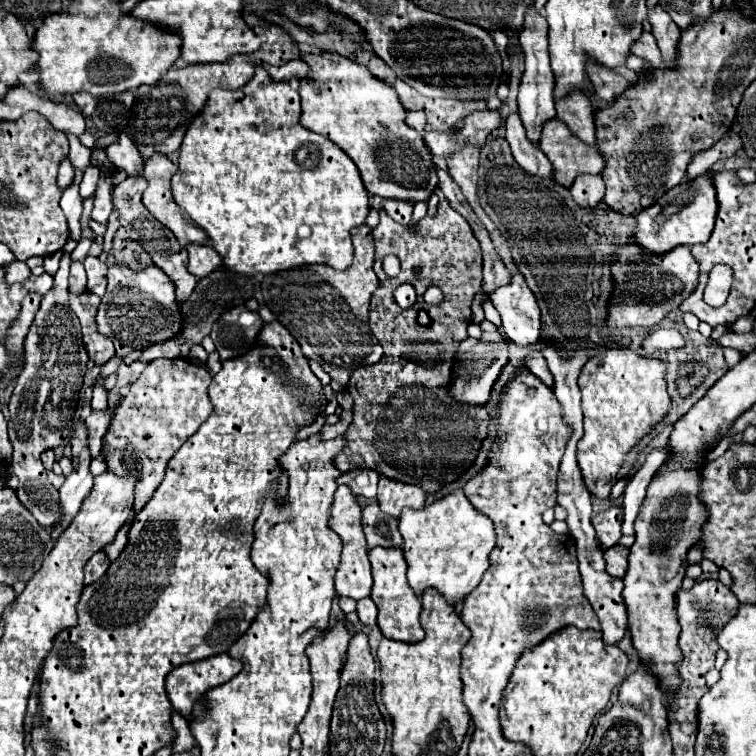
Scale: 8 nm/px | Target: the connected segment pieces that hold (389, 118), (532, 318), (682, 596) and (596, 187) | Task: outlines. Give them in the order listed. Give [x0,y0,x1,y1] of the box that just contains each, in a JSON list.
[[299,52,439,204],[491,276,541,346],[677,580,739,652],[569,176,605,208]]

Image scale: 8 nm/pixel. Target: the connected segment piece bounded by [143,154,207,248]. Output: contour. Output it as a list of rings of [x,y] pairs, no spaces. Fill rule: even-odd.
[[[155,154],[145,162],[145,176],[149,180],[149,186],[143,194],[143,204],[165,228],[175,234],[181,248],[187,248],[189,244],[207,244],[207,234],[199,226],[195,226],[183,212],[179,212],[173,200],[169,166],[175,164],[161,154]]]

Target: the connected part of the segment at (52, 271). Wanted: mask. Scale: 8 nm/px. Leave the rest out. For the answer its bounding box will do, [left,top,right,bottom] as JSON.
[43,250,62,276]

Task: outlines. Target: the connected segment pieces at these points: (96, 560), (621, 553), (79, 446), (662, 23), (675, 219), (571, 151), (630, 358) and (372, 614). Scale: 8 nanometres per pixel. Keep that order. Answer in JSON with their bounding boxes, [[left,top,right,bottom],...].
[[85,552,111,584],[605,544,629,578],[49,420,93,538],[649,6,681,68],[631,176,717,256],[539,118,605,188],[579,348,671,498],[357,598,377,626]]

